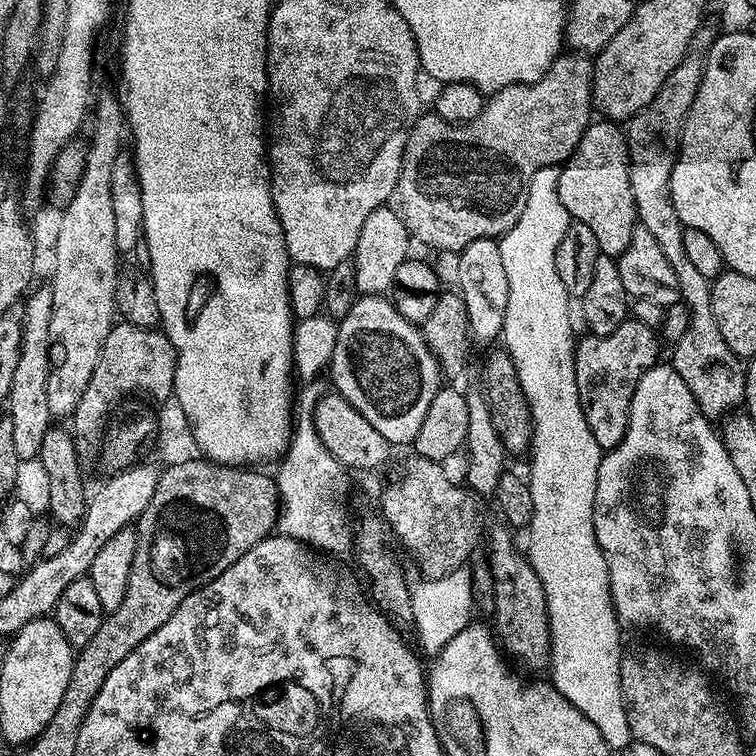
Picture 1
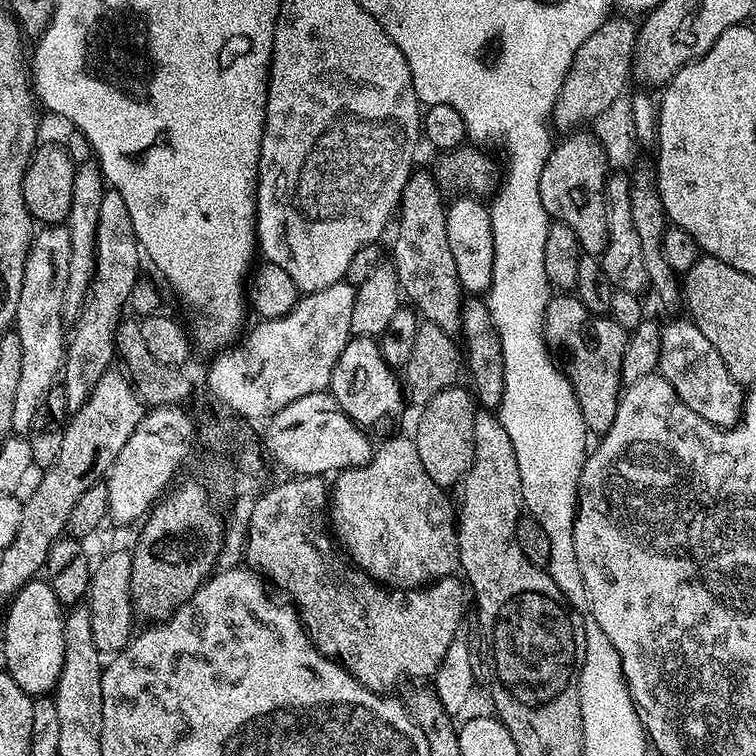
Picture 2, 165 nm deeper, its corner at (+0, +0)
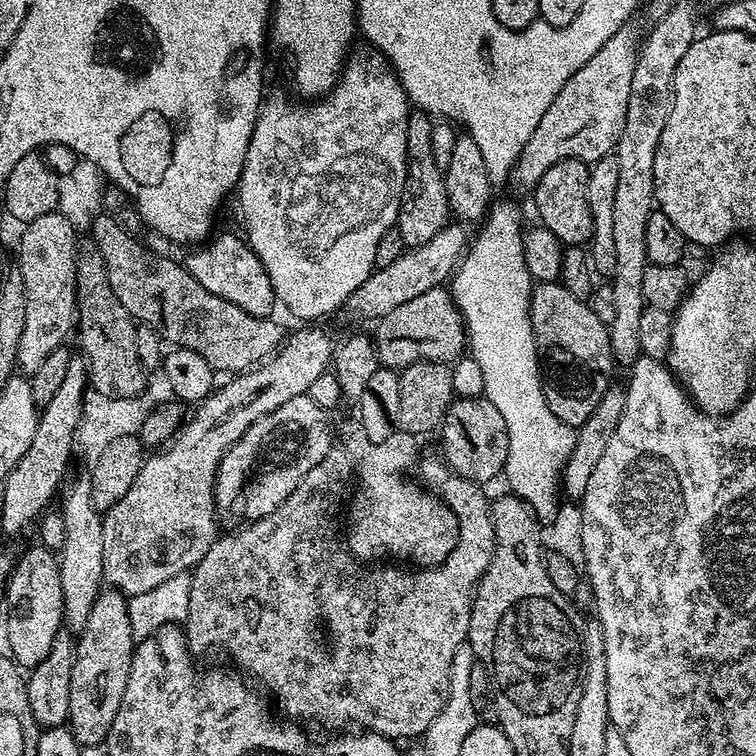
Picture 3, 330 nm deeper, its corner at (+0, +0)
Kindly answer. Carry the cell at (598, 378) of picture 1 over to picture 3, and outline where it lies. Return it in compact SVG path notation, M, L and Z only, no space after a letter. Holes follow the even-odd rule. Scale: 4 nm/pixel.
M537 283L532 289L528 307L532 333L536 339L536 354L540 358L540 371L544 397L554 410L554 418L577 429L586 418L594 414L602 394L610 386L614 361L610 346L610 328L594 314L588 300L579 300L563 284Z

